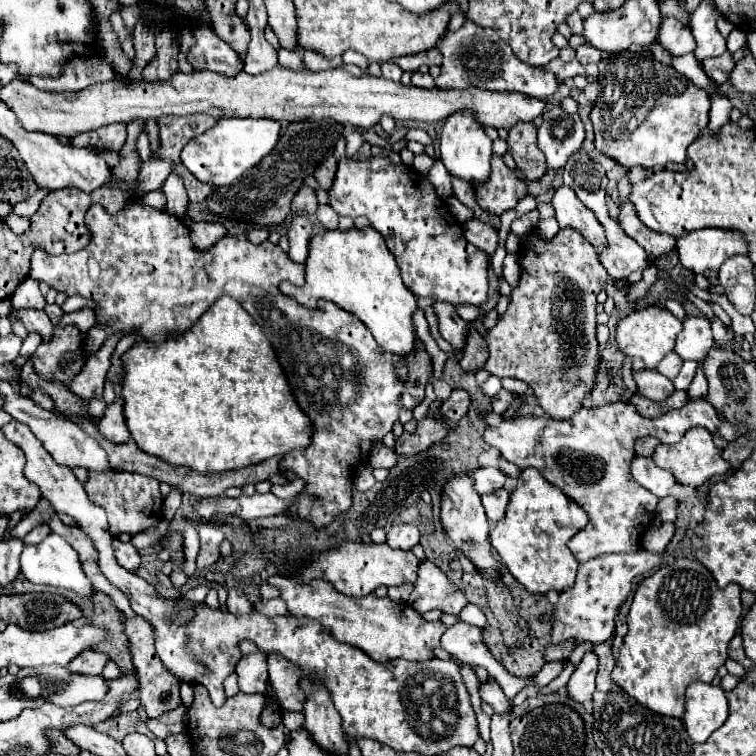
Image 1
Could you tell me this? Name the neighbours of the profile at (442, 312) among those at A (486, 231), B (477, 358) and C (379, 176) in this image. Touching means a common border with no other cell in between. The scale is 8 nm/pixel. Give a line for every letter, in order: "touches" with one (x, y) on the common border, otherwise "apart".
A: apart
B: touches (463, 340)
C: touches (445, 301)

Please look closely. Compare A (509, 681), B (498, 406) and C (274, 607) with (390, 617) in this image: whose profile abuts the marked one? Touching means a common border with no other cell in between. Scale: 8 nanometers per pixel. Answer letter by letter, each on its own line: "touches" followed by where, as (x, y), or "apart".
A: touches (441, 636)
B: apart
C: touches (285, 604)

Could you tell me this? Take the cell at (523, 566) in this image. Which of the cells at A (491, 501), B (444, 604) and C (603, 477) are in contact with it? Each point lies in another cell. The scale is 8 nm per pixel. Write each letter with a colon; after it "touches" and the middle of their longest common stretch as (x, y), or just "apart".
A: touches (505, 510)
B: apart
C: touches (571, 500)

